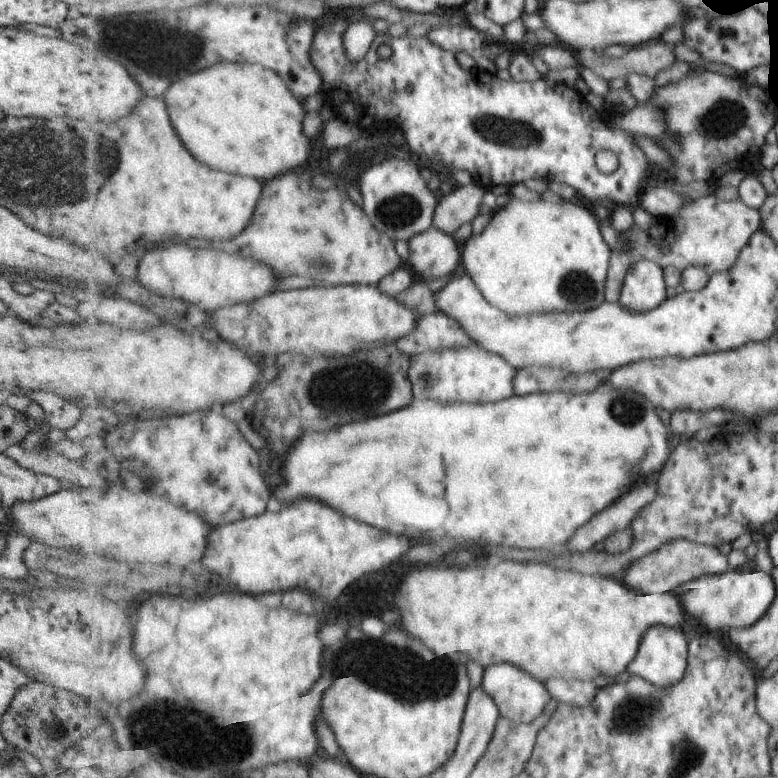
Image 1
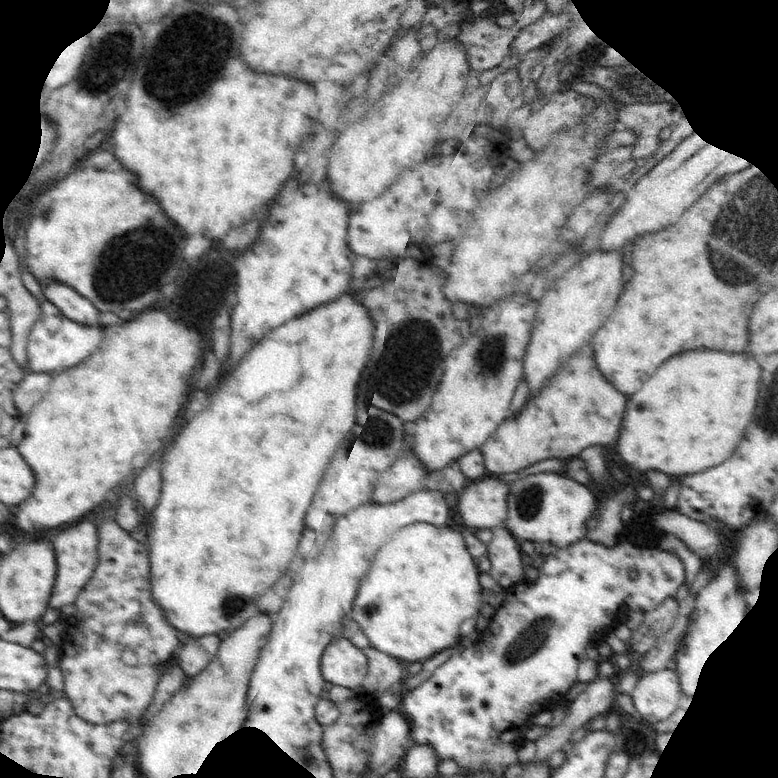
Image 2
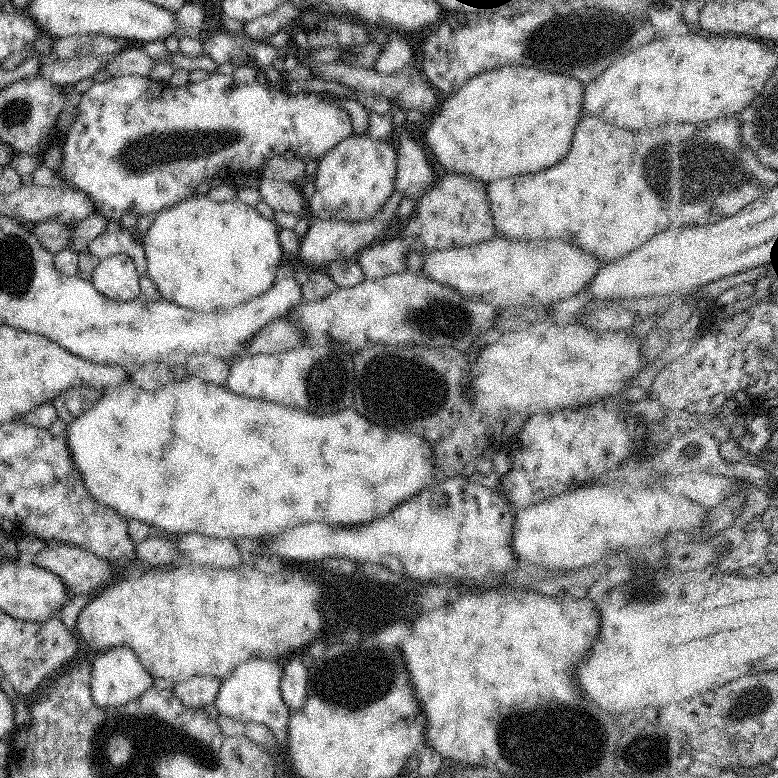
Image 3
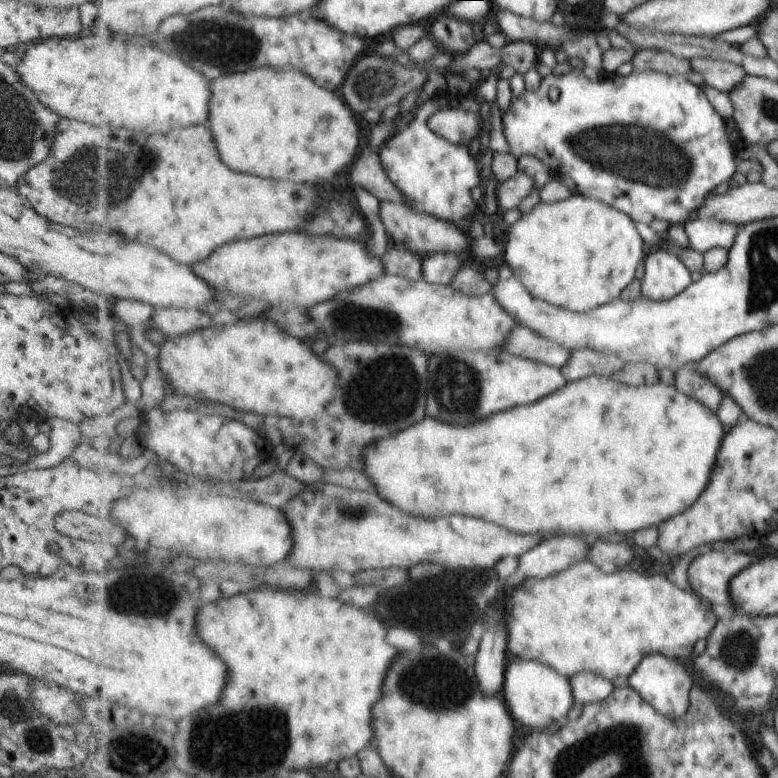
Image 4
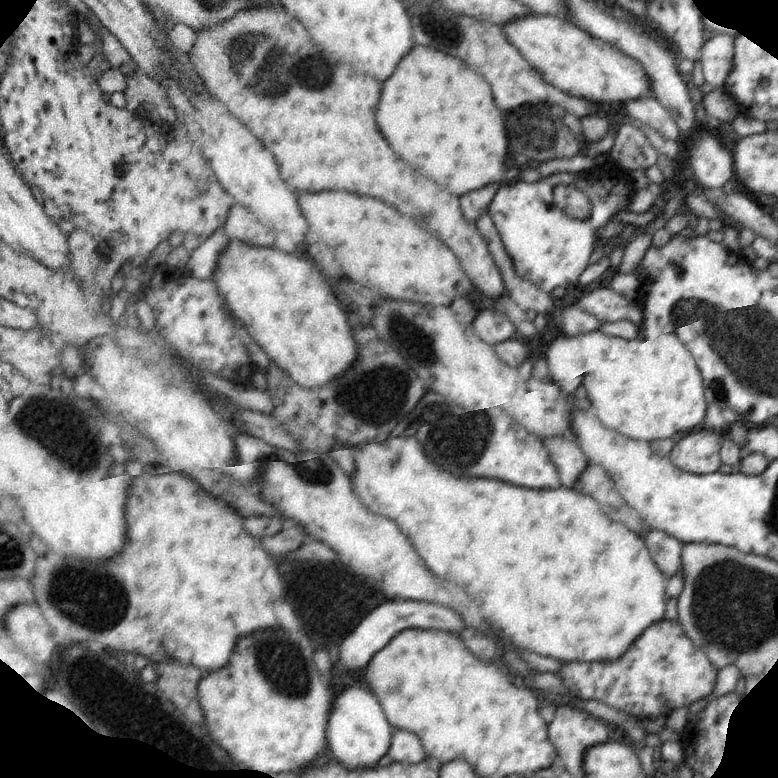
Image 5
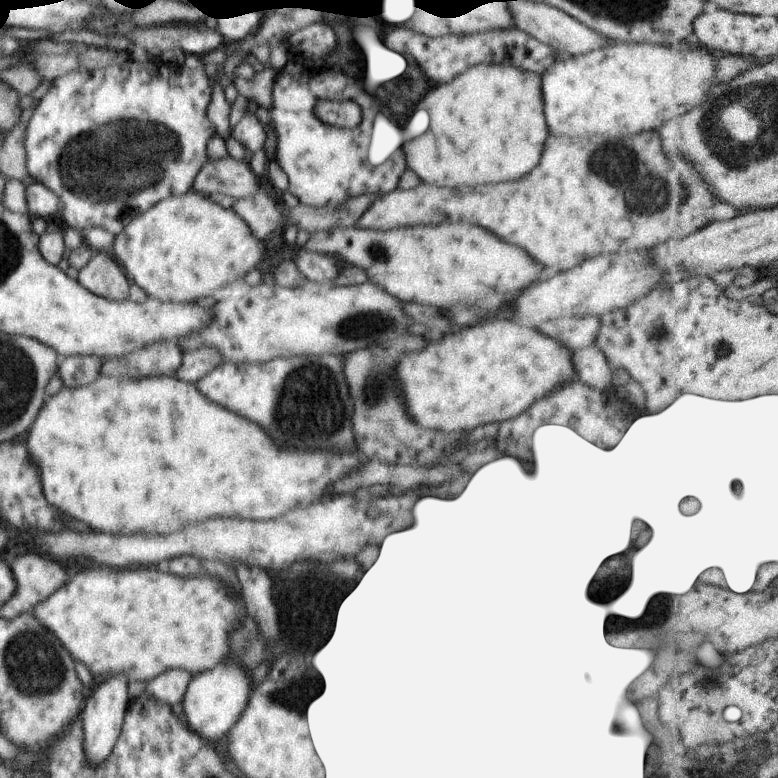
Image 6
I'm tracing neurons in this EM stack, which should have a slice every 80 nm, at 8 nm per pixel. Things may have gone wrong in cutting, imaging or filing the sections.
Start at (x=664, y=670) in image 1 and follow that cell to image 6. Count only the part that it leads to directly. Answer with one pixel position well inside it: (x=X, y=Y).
(x=102, y=715)

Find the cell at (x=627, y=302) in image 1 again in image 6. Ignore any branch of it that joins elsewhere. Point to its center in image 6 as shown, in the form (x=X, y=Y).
(x=101, y=277)

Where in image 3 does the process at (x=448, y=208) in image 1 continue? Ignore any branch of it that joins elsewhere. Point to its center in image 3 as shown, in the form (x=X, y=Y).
(x=279, y=197)

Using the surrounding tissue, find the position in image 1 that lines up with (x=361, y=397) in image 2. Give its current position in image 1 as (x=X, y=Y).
(x=388, y=413)

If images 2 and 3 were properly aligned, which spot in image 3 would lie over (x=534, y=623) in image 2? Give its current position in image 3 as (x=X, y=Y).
(x=256, y=140)

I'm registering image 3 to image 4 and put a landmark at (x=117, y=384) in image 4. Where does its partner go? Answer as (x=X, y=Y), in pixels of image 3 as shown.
(x=660, y=384)

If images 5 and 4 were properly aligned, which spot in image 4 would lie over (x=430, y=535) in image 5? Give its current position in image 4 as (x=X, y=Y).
(x=496, y=497)

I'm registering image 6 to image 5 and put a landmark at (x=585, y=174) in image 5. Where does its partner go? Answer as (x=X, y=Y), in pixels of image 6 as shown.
(x=340, y=89)

